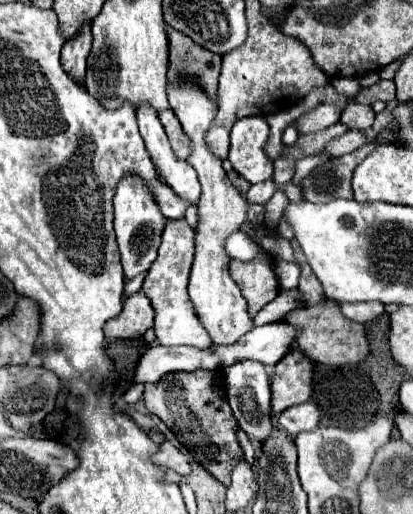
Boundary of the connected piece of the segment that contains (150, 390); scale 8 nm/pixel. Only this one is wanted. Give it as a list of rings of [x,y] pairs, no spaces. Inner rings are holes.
[[[174,372],[166,374],[154,384],[144,386],[144,406],[156,414],[178,438],[178,442],[198,460],[218,482],[230,486],[230,472],[236,460],[244,458],[238,442],[238,422],[230,410],[228,398],[220,392],[224,388],[224,372]]]

